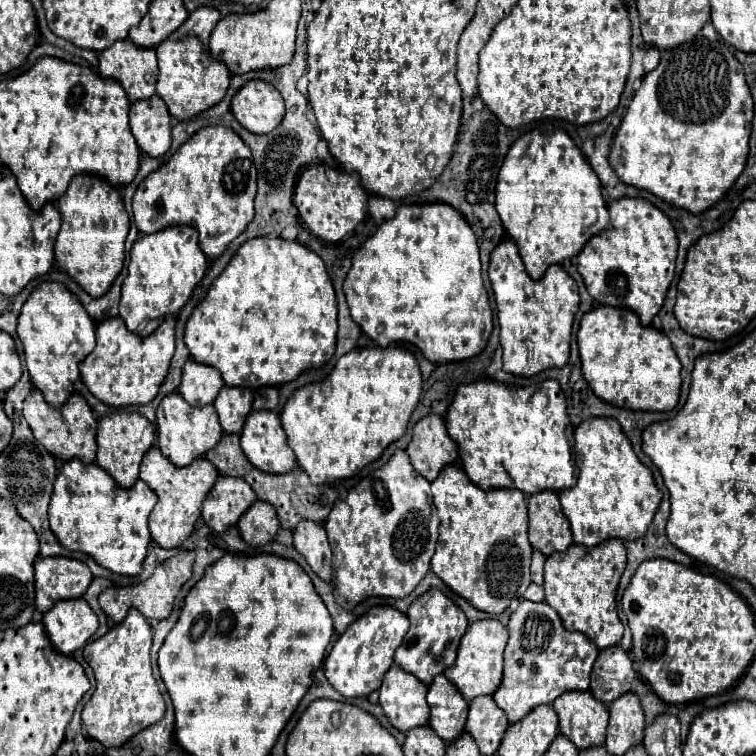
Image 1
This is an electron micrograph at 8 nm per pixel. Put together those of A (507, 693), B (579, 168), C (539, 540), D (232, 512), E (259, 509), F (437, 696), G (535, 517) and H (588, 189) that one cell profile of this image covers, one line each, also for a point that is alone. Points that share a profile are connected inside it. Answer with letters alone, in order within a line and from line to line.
A
B H
C G
D
E
F

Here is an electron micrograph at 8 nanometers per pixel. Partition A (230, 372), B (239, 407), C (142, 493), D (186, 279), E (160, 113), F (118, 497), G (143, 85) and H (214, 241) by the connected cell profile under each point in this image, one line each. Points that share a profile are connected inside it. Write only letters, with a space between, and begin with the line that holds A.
A
B
C F
D
E
G
H

